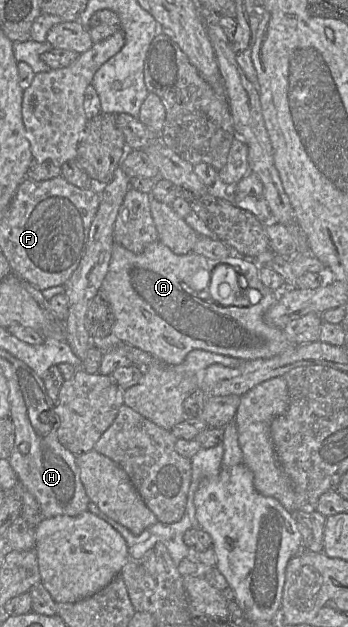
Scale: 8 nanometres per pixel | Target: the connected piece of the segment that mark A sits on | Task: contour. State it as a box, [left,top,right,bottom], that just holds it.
[99,240,296,365]

